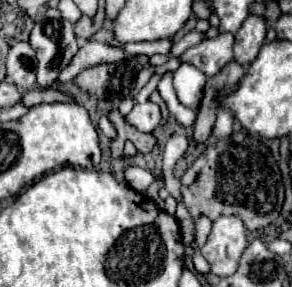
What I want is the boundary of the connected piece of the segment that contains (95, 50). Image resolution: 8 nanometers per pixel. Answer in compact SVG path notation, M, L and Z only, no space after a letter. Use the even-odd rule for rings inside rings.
M86 42L78 54L72 58L72 62L60 72L58 80L60 82L72 82L78 72L90 68L90 66L96 66L96 64L112 64L112 62L118 62L118 60L126 60L130 58L130 54L120 48L120 46L110 46L110 44L102 44L102 42Z

